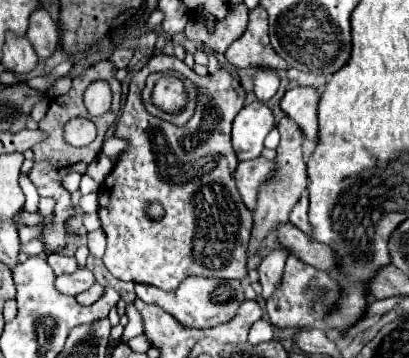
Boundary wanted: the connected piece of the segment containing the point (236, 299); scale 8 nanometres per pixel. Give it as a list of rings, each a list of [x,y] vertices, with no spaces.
[[[189,276],[187,280],[181,282],[181,286],[175,292],[165,292],[149,284],[135,284],[135,294],[145,304],[161,306],[175,320],[179,320],[179,324],[183,324],[185,328],[219,326],[231,320],[245,300],[243,286],[239,280],[215,280],[215,278],[199,278],[199,276]]]

